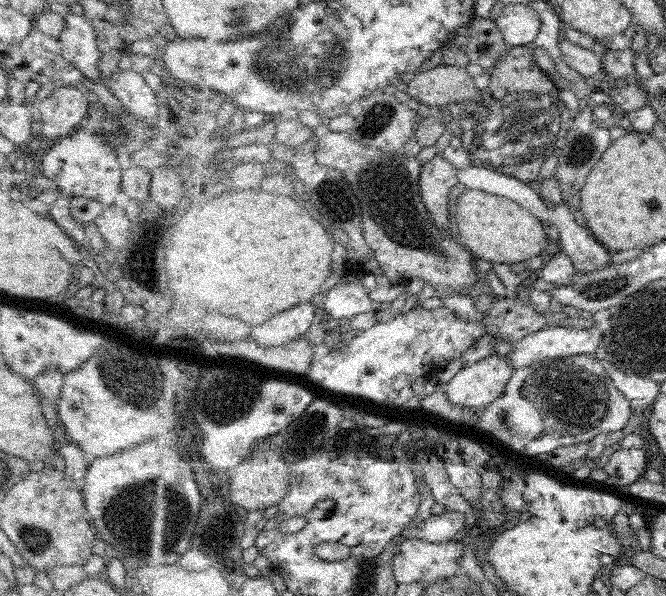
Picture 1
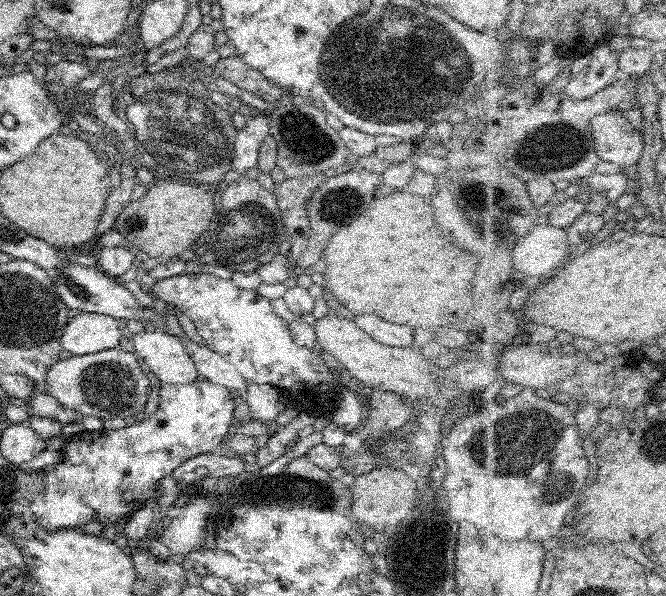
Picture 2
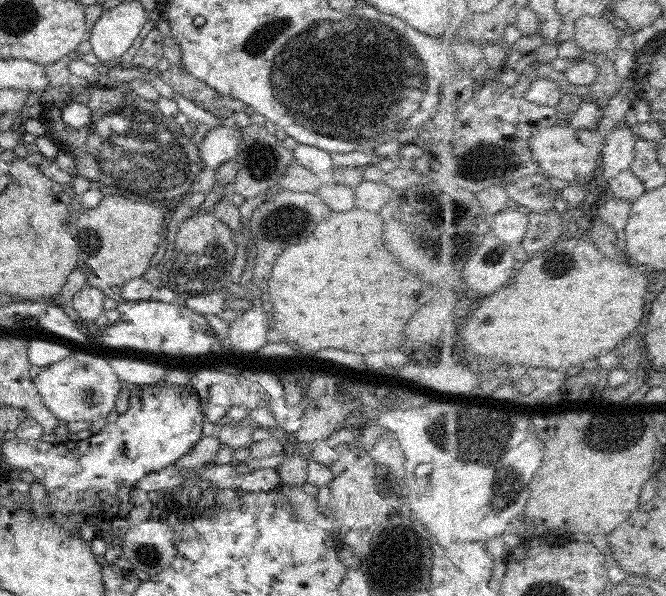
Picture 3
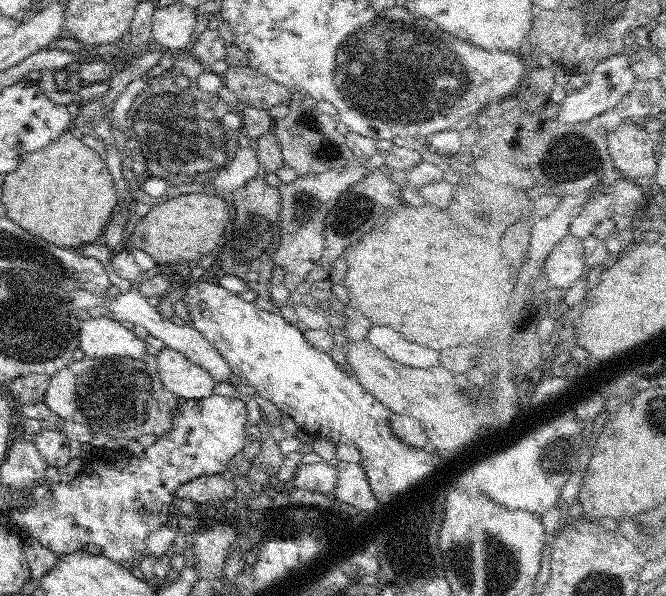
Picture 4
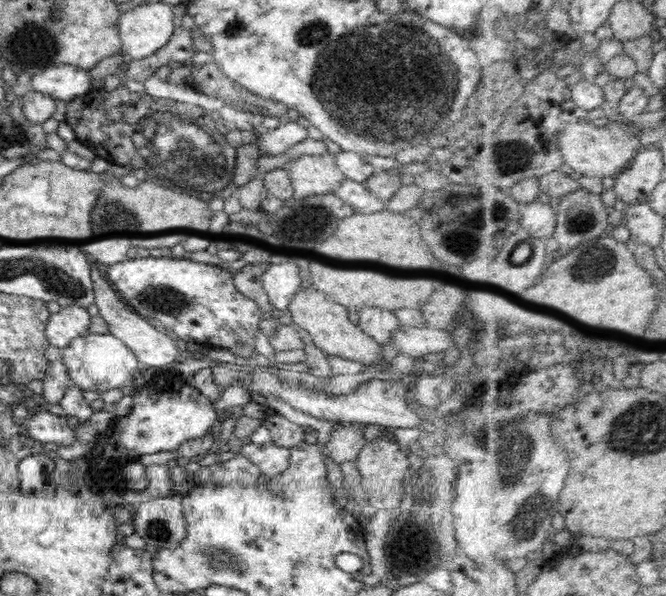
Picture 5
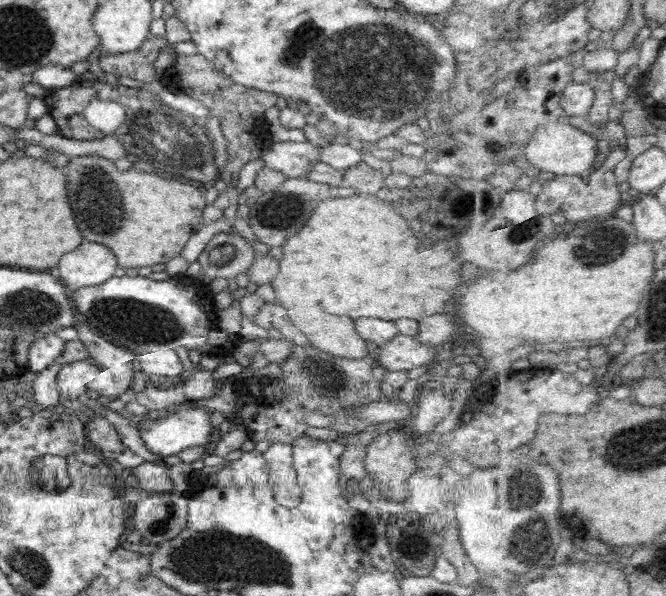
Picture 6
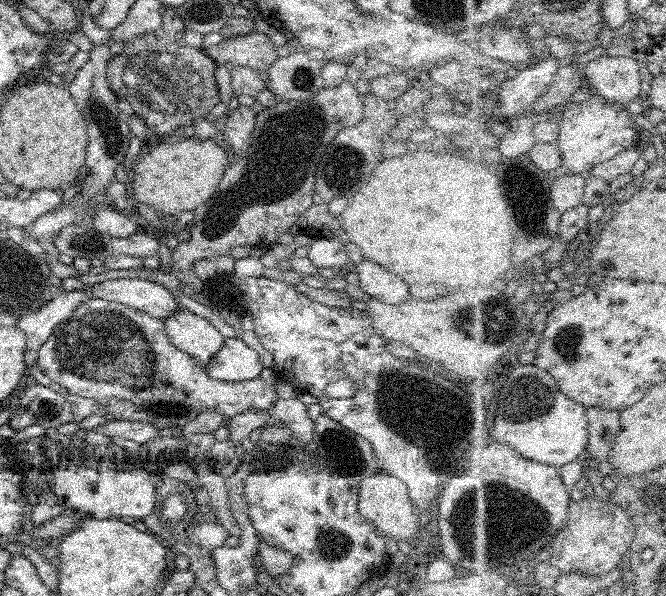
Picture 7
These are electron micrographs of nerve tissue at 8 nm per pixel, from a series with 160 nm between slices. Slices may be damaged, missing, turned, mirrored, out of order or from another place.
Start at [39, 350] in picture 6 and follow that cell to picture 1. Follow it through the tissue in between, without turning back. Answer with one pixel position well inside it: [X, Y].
[558, 342]

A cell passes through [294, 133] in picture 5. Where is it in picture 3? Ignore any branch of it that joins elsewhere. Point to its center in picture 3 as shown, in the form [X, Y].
[220, 145]

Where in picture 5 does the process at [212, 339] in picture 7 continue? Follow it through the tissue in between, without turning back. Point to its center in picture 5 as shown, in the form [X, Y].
[151, 348]

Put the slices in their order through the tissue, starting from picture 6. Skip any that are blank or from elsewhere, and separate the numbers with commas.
6, 5, 3, 2, 4, 1, 7

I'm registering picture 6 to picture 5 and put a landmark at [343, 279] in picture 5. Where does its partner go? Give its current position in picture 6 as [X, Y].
[353, 291]

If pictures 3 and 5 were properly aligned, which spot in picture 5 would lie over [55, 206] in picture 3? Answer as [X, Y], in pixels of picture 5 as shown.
[96, 196]

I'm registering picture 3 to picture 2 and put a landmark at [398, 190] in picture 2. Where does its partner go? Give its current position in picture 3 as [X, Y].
[355, 208]

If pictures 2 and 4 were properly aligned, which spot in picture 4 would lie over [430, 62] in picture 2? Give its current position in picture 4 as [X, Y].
[434, 70]

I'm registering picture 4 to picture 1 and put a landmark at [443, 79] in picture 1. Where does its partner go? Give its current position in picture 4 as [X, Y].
[256, 85]

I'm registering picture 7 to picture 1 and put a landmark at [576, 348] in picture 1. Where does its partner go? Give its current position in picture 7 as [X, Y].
[88, 297]

